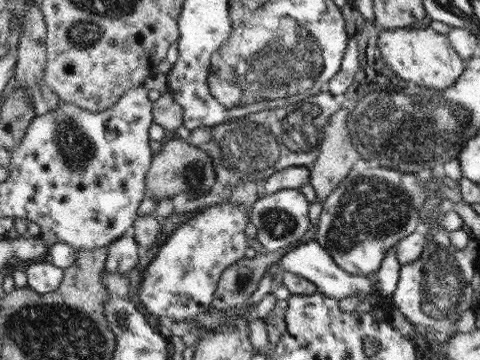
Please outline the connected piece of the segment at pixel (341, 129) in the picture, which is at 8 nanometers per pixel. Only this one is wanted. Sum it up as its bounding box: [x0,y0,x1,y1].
[309,109,361,201]

